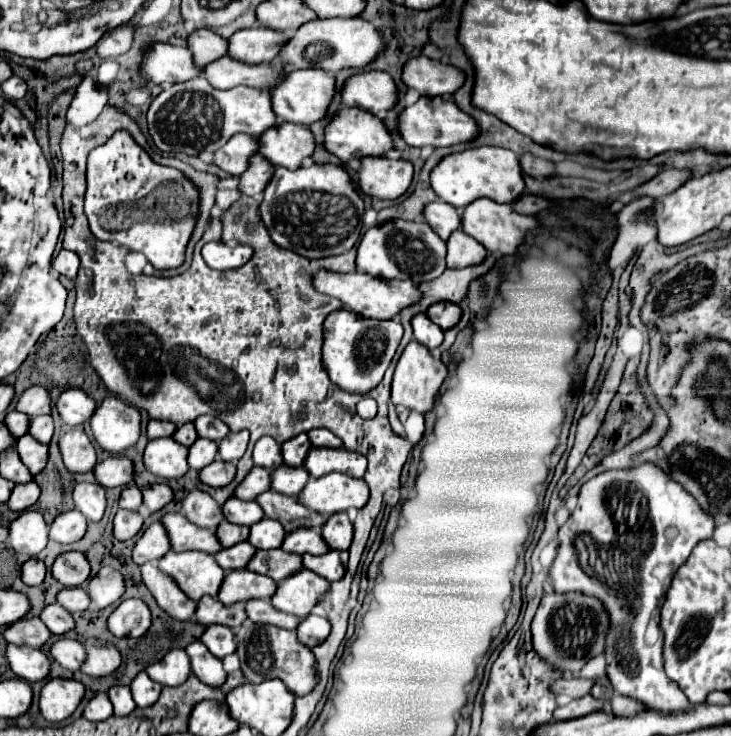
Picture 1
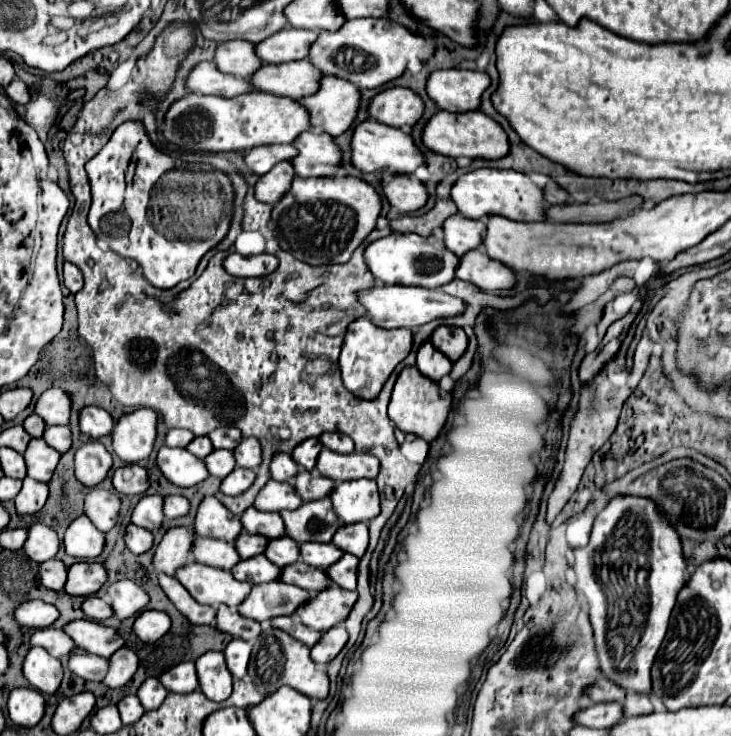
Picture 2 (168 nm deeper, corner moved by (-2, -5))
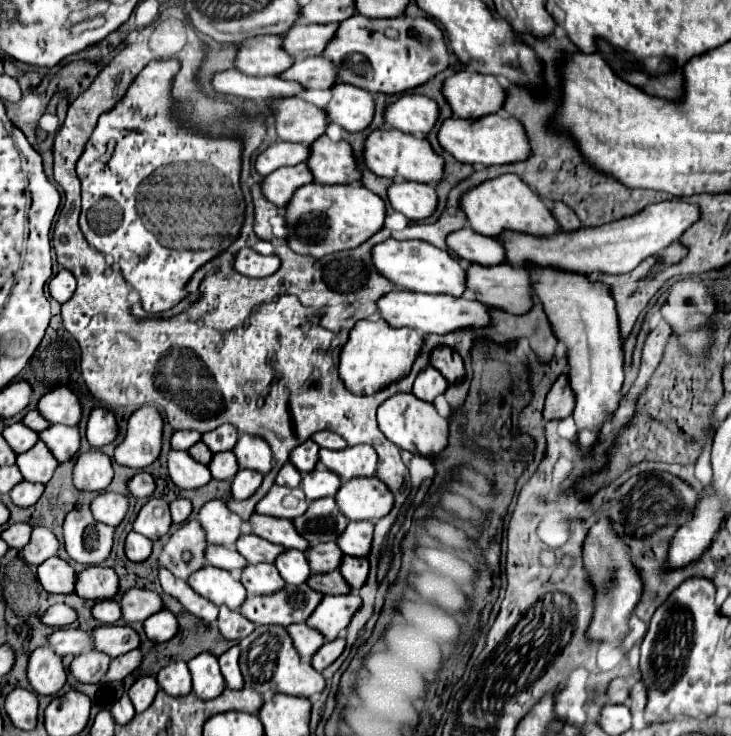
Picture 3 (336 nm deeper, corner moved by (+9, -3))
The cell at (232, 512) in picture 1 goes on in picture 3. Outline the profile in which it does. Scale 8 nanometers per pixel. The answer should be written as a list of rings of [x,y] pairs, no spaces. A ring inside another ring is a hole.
[[[254,513],[250,517],[250,525],[252,525],[252,533],[260,535],[262,539],[268,539],[276,545],[282,545],[286,549],[308,549],[308,541],[304,541],[304,537],[300,537],[296,533],[296,529],[292,527],[292,521],[288,519],[278,519],[278,517],[264,517]]]

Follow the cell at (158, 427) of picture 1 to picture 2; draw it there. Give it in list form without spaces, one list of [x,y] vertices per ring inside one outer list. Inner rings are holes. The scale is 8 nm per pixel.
[[[169,429],[167,433],[167,445],[169,447],[187,447],[195,435],[191,431],[179,431],[179,429]]]

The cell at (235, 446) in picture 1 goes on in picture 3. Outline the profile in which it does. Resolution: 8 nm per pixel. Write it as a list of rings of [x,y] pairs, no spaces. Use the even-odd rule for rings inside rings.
[[[242,435],[232,451],[236,453],[240,469],[256,469],[258,473],[268,473],[272,469],[272,451],[268,443],[256,435]]]

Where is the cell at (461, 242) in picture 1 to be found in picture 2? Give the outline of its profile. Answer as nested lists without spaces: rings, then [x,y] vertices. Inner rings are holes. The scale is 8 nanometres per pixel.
[[[475,249],[461,257],[457,267],[457,279],[475,283],[481,291],[491,295],[515,295],[515,273],[511,267],[491,259],[481,249]]]

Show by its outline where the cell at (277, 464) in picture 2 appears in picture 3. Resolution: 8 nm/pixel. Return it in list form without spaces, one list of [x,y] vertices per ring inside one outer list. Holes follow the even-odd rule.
[[[288,463],[282,465],[282,469],[276,475],[276,485],[286,485],[286,487],[298,487],[300,485],[300,471]]]

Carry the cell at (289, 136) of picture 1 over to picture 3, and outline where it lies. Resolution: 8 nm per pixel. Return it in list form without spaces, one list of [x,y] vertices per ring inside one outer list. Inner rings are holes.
[[[324,135],[318,137],[308,149],[312,149],[312,157],[308,157],[306,165],[310,167],[316,183],[342,185],[360,179],[360,171],[356,169],[352,157],[352,147],[346,141],[332,143]]]

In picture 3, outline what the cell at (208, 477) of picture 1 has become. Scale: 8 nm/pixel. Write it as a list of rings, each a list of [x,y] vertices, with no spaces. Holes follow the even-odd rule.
[[[240,469],[230,485],[232,497],[238,501],[248,499],[260,487],[260,483],[262,483],[262,473],[250,471],[250,469]]]

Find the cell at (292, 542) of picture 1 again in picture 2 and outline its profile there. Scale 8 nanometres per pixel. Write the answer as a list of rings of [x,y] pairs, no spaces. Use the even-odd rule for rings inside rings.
[[[303,543],[301,545],[301,561],[311,567],[327,569],[333,563],[337,563],[341,557],[343,557],[343,551],[335,547],[333,543]]]

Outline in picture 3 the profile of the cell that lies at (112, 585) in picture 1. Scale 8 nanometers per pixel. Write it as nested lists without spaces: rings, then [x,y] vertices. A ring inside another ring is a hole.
[[[138,587],[126,589],[118,603],[122,607],[122,619],[126,623],[134,623],[134,621],[142,623],[146,617],[162,609],[162,599],[156,591],[138,589]]]

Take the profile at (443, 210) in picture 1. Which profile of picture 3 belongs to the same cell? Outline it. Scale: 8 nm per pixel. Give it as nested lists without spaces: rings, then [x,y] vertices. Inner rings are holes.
[[[466,225],[458,233],[450,233],[446,245],[464,261],[476,261],[482,265],[498,265],[504,261],[504,247],[486,235],[476,233]]]

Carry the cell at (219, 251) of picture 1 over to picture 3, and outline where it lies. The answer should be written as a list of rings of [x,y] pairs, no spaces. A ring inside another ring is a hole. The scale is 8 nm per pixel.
[[[240,249],[232,267],[236,273],[246,277],[268,277],[280,267],[280,259],[276,255],[260,255],[252,249]]]

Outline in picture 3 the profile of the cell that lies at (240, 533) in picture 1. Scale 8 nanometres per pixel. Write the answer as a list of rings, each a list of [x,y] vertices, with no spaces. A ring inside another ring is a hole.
[[[240,535],[236,549],[248,563],[272,563],[284,551],[284,547],[274,545],[258,535]]]

